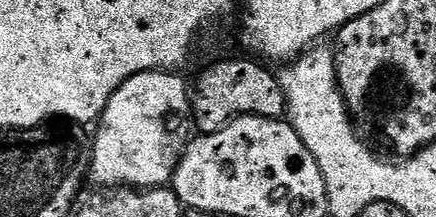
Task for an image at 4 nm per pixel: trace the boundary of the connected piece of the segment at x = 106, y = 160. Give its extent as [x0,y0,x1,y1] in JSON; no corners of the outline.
[89,70,191,188]

